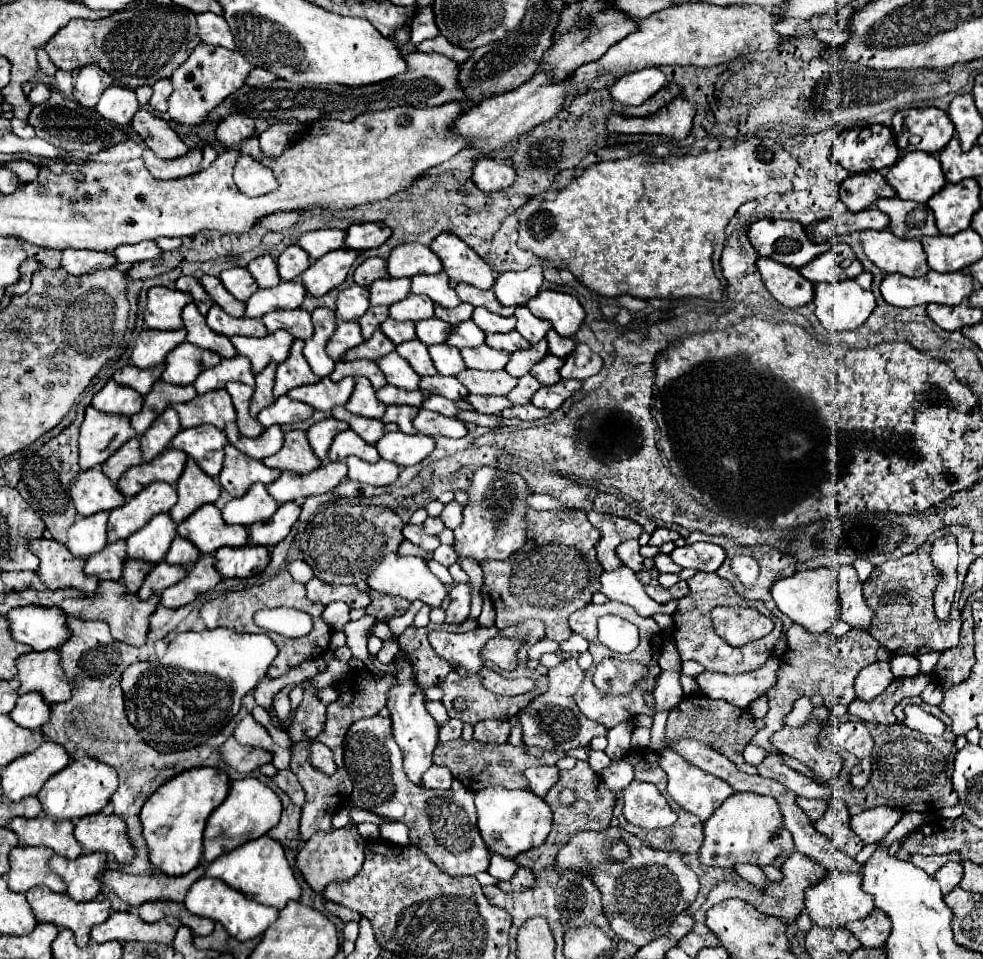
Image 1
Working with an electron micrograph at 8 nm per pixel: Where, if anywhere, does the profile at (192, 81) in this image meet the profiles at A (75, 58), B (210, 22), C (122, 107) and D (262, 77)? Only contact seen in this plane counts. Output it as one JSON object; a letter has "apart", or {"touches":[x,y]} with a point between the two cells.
{"A":{"touches":[186,58]},"B":{"touches":[218,45]},"C":"apart","D":{"touches":[248,75]}}

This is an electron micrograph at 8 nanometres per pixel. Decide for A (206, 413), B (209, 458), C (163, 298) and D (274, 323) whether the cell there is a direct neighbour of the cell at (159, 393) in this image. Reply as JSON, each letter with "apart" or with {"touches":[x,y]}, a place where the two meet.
{"A":{"touches":[185,402]},"B":"apart","C":"apart","D":"apart"}

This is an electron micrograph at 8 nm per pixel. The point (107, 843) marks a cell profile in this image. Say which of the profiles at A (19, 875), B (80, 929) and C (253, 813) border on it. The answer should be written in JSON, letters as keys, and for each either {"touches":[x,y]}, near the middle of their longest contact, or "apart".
{"A":"apart","B":"apart","C":"apart"}

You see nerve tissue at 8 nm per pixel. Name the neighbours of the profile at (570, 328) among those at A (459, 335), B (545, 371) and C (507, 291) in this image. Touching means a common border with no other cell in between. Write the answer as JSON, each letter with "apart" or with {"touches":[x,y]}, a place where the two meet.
{"A":"apart","B":"apart","C":{"touches":[533,298]}}

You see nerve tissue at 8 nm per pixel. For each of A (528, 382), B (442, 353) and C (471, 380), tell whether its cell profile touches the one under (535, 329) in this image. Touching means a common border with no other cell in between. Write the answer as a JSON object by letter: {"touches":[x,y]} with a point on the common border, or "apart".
{"A":"apart","B":"apart","C":"apart"}

